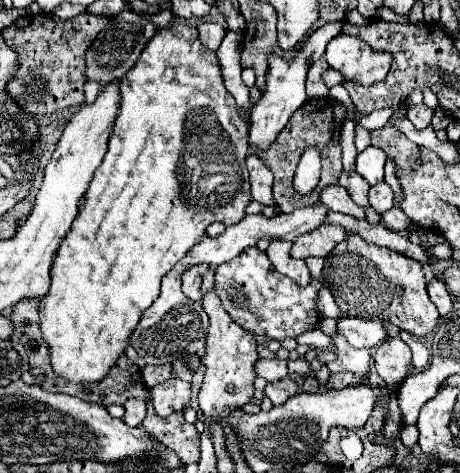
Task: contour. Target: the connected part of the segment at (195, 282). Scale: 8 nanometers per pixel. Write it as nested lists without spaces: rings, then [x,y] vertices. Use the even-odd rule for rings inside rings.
[[[199,264],[199,266],[193,266],[189,268],[185,274],[183,274],[183,294],[191,300],[201,300],[203,294],[201,294],[201,280],[203,280],[203,274],[209,270],[207,264]]]

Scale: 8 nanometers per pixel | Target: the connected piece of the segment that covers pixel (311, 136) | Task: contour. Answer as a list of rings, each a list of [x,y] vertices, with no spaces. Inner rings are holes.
[[[313,98],[307,100],[301,108],[297,108],[297,112],[291,116],[289,124],[281,130],[281,134],[277,136],[277,140],[267,148],[261,150],[257,146],[251,146],[251,152],[257,154],[265,166],[275,174],[275,184],[273,184],[273,198],[275,204],[279,206],[281,212],[293,212],[297,208],[305,208],[305,206],[313,206],[319,202],[319,192],[321,188],[329,186],[329,184],[337,184],[343,168],[341,168],[341,126],[347,118],[347,110],[335,102],[333,98]],[[305,148],[317,148],[321,152],[321,178],[317,188],[311,194],[299,194],[293,188],[293,176],[295,176],[295,168],[301,160],[301,154],[305,152]]]

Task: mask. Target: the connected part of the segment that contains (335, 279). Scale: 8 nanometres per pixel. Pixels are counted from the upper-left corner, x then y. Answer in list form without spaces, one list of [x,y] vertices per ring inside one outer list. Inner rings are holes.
[[[347,234],[347,238],[335,246],[335,250],[325,258],[323,278],[327,288],[335,296],[341,312],[359,318],[381,318],[397,322],[401,318],[401,326],[405,322],[405,330],[413,336],[425,338],[439,322],[439,312],[427,296],[427,282],[423,274],[423,266],[413,258],[401,256],[399,252],[377,248],[365,244],[357,234]],[[401,284],[405,294],[397,298],[395,286]]]

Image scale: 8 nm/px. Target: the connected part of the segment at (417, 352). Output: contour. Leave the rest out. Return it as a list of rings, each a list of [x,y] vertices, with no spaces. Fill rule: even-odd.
[[[401,330],[399,336],[401,336],[403,342],[409,344],[411,352],[413,352],[413,366],[415,366],[417,370],[423,370],[423,368],[429,364],[429,350],[425,348],[425,344],[423,344],[419,338],[413,338],[413,336],[409,336],[409,334],[403,332],[403,330]]]

